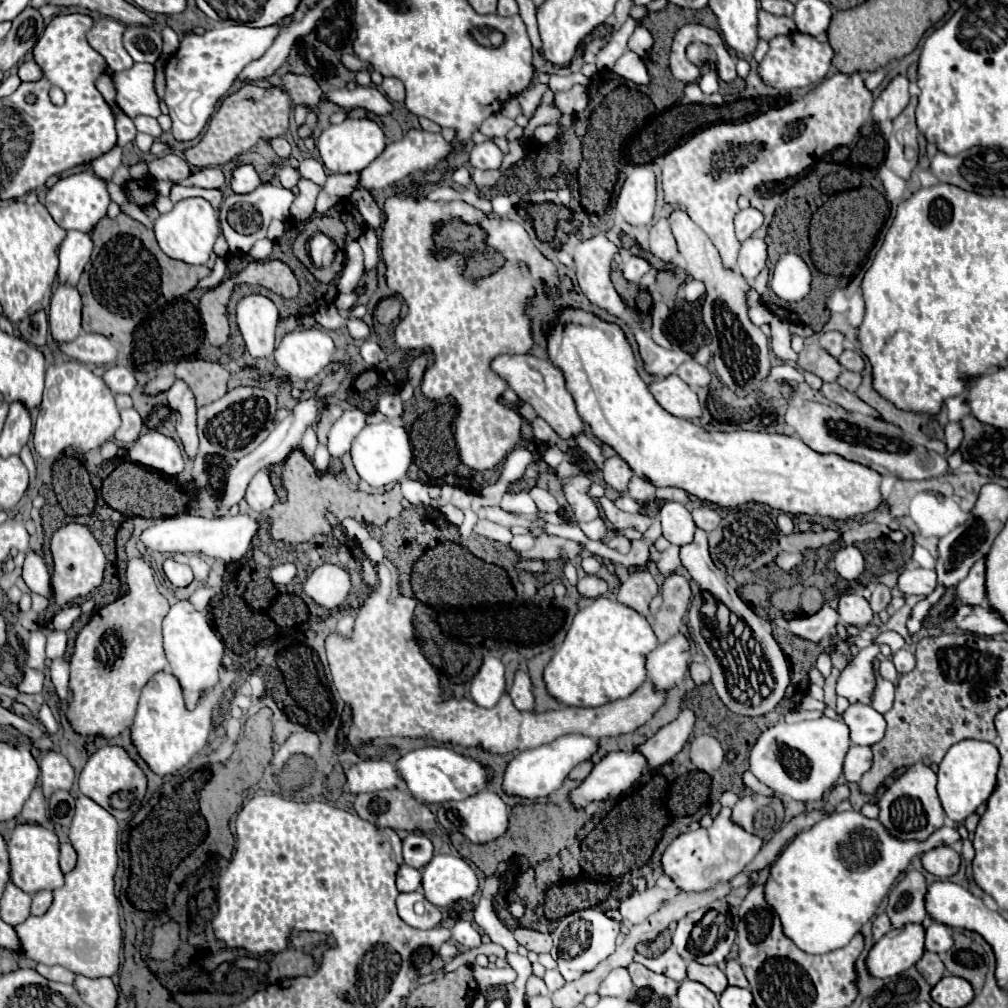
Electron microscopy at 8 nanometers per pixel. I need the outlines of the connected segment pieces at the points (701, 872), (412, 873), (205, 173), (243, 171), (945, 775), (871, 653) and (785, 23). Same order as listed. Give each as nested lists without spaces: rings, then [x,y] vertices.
[[[724,807],[720,815],[714,819],[710,829],[688,831],[676,837],[662,855],[662,867],[666,875],[670,875],[680,889],[704,891],[718,881],[728,881],[734,875],[738,875],[754,859],[760,847],[762,847],[762,839],[748,835],[742,827],[736,827],[730,821],[730,809]]]
[[[400,865],[398,877],[396,877],[396,885],[402,893],[410,893],[410,891],[418,891],[422,883],[422,873],[414,867],[408,865]]]
[[[206,167],[206,169],[200,169],[198,173],[190,175],[188,177],[190,185],[196,185],[196,187],[204,187],[204,189],[222,189],[224,187],[224,173],[218,169],[218,167]]]
[[[252,165],[238,167],[232,175],[232,181],[230,181],[230,189],[234,193],[252,193],[258,185],[260,185],[260,179],[258,179],[258,173],[254,171]]]
[[[966,739],[948,749],[938,771],[938,795],[946,815],[952,821],[962,823],[968,815],[976,813],[976,809],[992,795],[996,787],[998,763],[1000,763],[998,749],[986,741]]]
[[[868,645],[860,649],[856,655],[850,655],[848,665],[840,671],[836,681],[836,695],[846,697],[850,705],[872,703],[872,693],[876,687],[876,673],[874,673],[874,659],[880,653],[880,647]]]
[[[760,9],[758,13],[758,35],[760,39],[774,39],[780,35],[790,35],[796,33],[796,25],[790,17],[776,17],[776,15],[768,15],[766,11]]]

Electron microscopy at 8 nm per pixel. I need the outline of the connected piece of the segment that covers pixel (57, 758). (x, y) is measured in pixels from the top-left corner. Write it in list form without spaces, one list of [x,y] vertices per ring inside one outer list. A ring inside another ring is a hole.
[[[48,751],[40,761],[40,787],[44,791],[44,799],[58,789],[70,789],[74,783],[74,769],[68,759],[56,751]]]

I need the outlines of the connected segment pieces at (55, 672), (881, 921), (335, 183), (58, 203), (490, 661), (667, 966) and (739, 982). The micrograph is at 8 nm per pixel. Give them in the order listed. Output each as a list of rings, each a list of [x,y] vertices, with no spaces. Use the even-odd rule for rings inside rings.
[[[54,659],[52,661],[50,677],[52,677],[54,689],[56,689],[61,702],[66,701],[66,695],[68,695],[68,671],[70,671],[70,665],[64,659]]]
[[[880,913],[880,915],[874,919],[874,923],[872,923],[872,933],[874,933],[874,939],[884,937],[890,929],[892,929],[892,921],[888,919],[888,915],[886,915],[886,913]]]
[[[346,173],[346,175],[328,175],[328,181],[324,189],[318,193],[316,201],[316,213],[326,213],[332,209],[340,199],[346,199],[356,189],[360,189],[360,175],[358,173]]]
[[[82,171],[82,173],[74,173],[66,179],[60,179],[48,193],[46,193],[46,201],[44,205],[48,207],[50,215],[54,217],[54,221],[64,227],[64,229],[76,229],[76,231],[84,231],[90,233],[92,227],[106,217],[108,213],[108,205],[110,205],[110,193],[106,187],[106,181],[96,177],[90,171]]]
[[[486,657],[480,671],[472,679],[470,695],[480,707],[494,707],[506,689],[504,663],[496,657]]]
[[[674,947],[666,949],[660,957],[656,959],[646,959],[643,955],[635,953],[633,960],[646,965],[654,973],[662,973],[674,981],[684,981],[686,979],[686,961],[676,953]]]
[[[728,961],[724,973],[726,973],[730,985],[736,985],[736,987],[748,987],[748,981],[746,981],[746,977],[744,977],[744,973],[742,973],[738,961]]]

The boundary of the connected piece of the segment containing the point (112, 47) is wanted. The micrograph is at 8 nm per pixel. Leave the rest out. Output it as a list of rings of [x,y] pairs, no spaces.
[[[102,17],[102,19],[94,21],[94,25],[90,27],[90,31],[86,35],[90,47],[106,59],[108,69],[112,73],[130,69],[134,65],[133,59],[124,51],[122,43],[120,43],[124,29],[126,27],[122,23],[108,19],[108,17]]]

